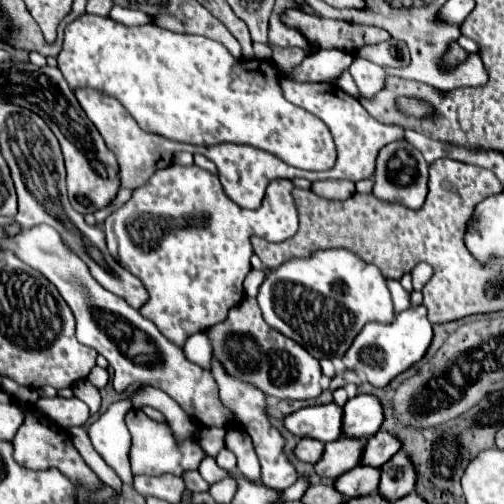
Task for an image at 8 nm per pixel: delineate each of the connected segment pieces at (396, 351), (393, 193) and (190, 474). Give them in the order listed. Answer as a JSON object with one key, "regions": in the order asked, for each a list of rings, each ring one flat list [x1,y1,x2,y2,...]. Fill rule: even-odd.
{"regions":[[[423,304,409,306,407,310,395,316,393,324,367,324,363,332,353,340,351,348,341,358,343,364,357,372,363,380,371,382,377,388,387,386,395,376,409,370,415,362,419,362,433,342,433,326,427,318,427,308]],[[407,140,391,142,379,150,373,180,375,180,373,194,379,200,397,202,397,204,417,210,425,202,425,196,427,196,427,162]],[[198,470,186,471,182,478,186,489,191,492,206,492,209,490,210,485,201,477]]]}

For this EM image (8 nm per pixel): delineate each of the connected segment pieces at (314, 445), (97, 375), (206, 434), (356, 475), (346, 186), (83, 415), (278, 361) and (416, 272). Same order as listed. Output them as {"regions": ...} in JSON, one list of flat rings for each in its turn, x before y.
{"regions":[[[303,438,301,442,297,442,293,452,301,462,315,464,323,454,323,444,319,440,313,440,313,438]],[[95,366,95,368,91,370,91,374,87,376,87,380,89,380,95,388,105,388,105,386,107,386,107,382,109,382,109,372,107,372,105,368]],[[203,426,199,430,198,442,207,455,216,457,225,447,225,428]],[[355,466,351,472,345,472,343,476,339,476,333,486,343,496,343,500,369,496,371,492,377,492,379,470,377,468]],[[325,180,325,182,313,182,311,192,319,198,331,198,331,200,345,200,355,194,355,184,349,180]],[[39,398,35,402,35,408,49,418,53,424,57,424,63,430,69,430,73,426,83,426,89,418,87,406,79,398]],[[245,298,241,304,231,308,225,322,215,324,207,330,215,358,225,370,245,382,255,384,267,396,279,400,309,400,321,394,321,366,303,346,271,328,259,312,255,298]],[[420,262,411,270,411,276,413,276,413,290,421,290,425,286,425,282,431,278,431,272,433,268,427,263]]]}

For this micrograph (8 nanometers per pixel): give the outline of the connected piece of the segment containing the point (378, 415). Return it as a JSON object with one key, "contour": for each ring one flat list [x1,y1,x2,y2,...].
{"contour":[[359,394,343,406,343,436,347,438,369,438,383,422,383,410,375,396]]}

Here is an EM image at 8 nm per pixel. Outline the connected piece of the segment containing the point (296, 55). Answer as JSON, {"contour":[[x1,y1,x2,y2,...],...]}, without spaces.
{"contour":[[271,46,273,48,273,62,285,70,285,68,293,68,293,64,301,62,305,58,305,50,301,52,301,48,279,48,279,46]]}

